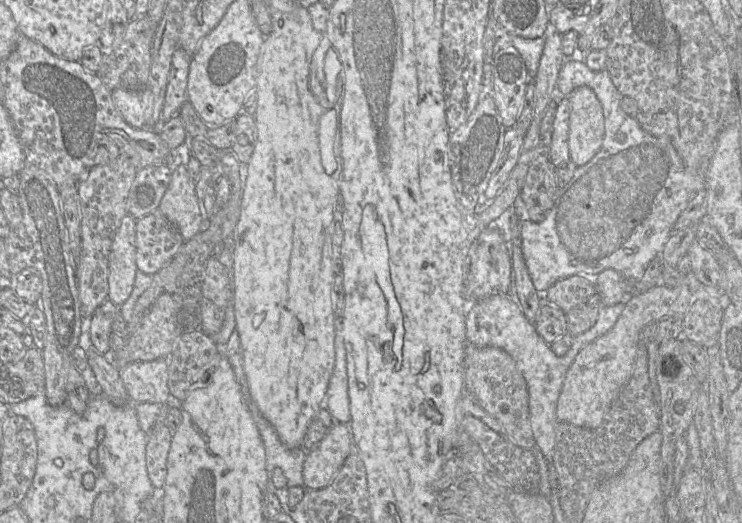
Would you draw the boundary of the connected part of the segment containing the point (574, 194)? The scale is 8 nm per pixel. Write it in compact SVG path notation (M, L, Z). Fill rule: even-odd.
M566 59L562 64L558 79L556 82L556 90L559 96L568 96L574 89L579 86L588 86L596 94L603 110L604 116L604 138L602 145L594 157L585 165L577 166L572 179L557 191L557 199L554 201L553 208L547 212L546 218L539 223L532 222L529 219L521 220L521 248L525 264L531 280L539 293L546 293L547 290L558 280L572 276L581 275L588 279L595 280L597 275L606 269L614 269L621 273L626 279L639 281L642 279L649 263L658 255L661 255L662 249L672 234L673 227L686 208L689 201L702 189L706 188L706 177L698 174L690 174L686 169L681 157L674 148L671 140L666 136L653 136L644 131L635 117L628 115L621 108L622 95L618 92L613 81L606 69L593 71L587 67L585 62ZM620 129L625 134L625 140L618 142L614 139L614 133Z

